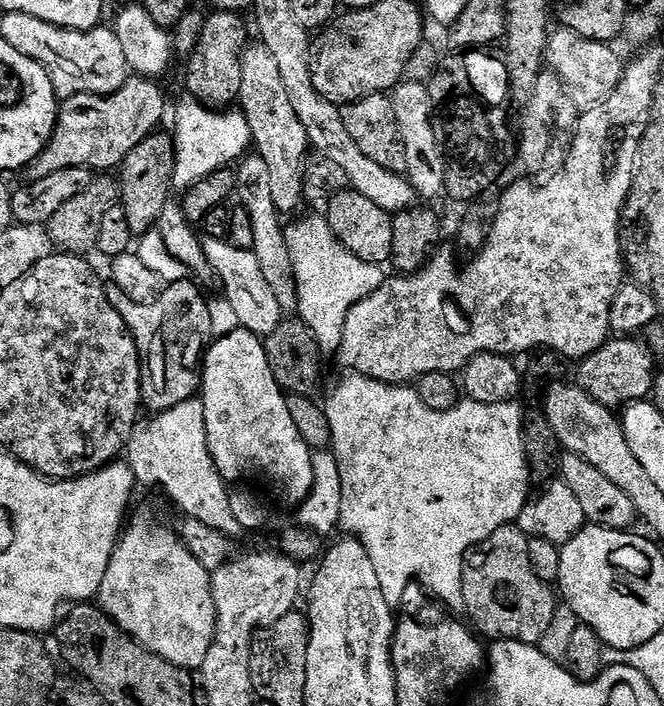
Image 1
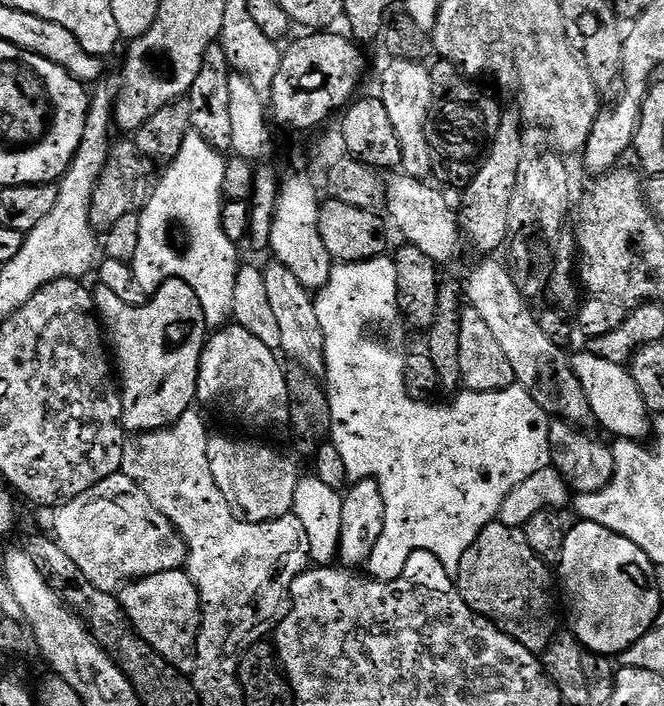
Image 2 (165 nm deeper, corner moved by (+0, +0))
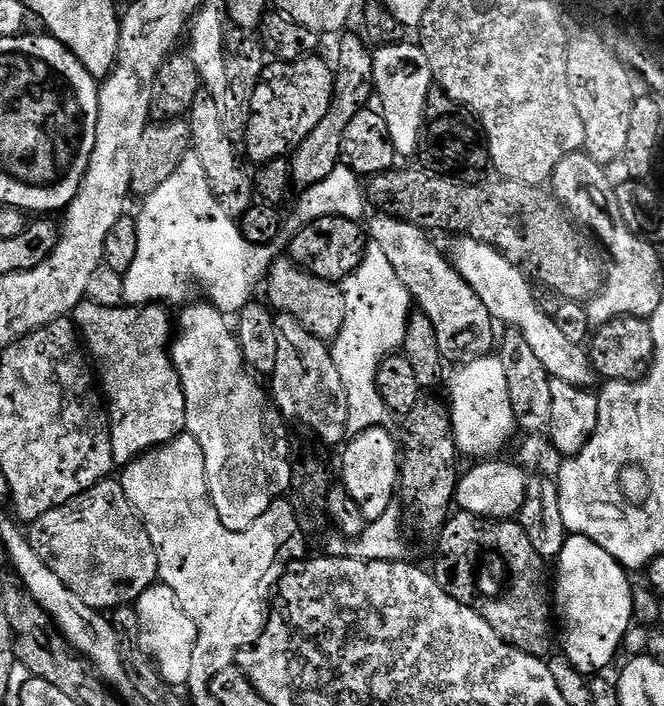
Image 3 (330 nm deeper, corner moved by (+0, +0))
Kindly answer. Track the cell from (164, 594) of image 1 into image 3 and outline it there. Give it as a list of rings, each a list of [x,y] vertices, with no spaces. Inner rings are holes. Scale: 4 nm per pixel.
[[[157,582],[151,584],[135,600],[134,607],[141,624],[140,644],[152,659],[162,679],[173,686],[187,685],[190,665],[194,658],[194,646],[198,642],[198,630],[186,610],[182,610],[178,594],[174,594],[170,586]]]

